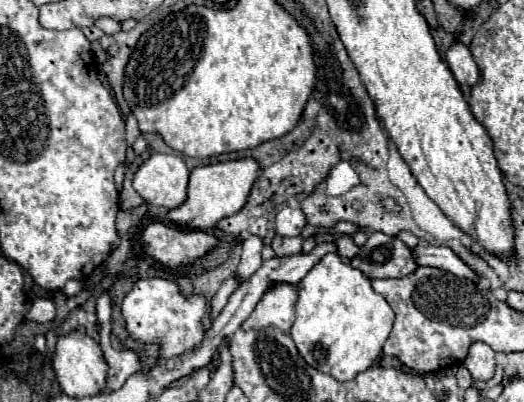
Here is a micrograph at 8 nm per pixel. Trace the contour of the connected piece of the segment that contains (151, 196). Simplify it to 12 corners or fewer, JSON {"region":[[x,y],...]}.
{"region":[[152,153],[134,175],[150,205],[180,207],[190,171],[182,157]]}

